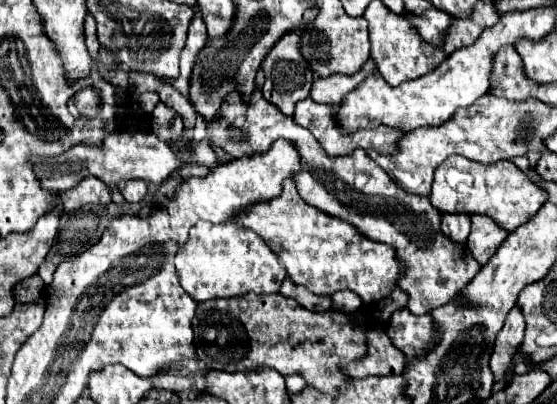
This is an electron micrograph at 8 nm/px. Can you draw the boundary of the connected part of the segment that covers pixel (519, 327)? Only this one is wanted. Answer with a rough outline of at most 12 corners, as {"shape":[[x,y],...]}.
{"shape":[[517,306],[495,338],[491,372],[505,386],[513,354],[523,342],[525,320]]}

